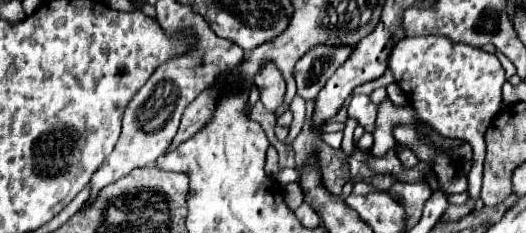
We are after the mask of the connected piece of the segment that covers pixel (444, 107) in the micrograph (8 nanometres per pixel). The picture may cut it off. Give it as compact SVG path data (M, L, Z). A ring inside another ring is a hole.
M439 35L409 37L395 45L389 57L389 69L395 75L395 83L409 97L409 103L427 125L431 125L445 139L463 139L473 147L469 197L475 199L476 210L485 207L479 199L479 171L483 169L485 157L485 131L499 109L501 85L505 83L505 71L497 55Z

